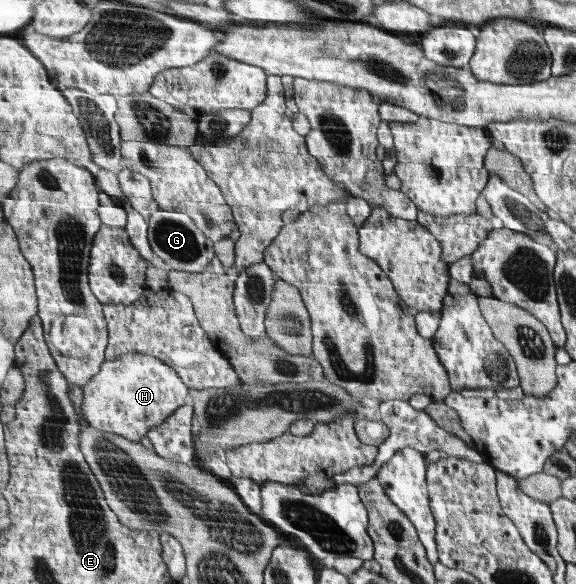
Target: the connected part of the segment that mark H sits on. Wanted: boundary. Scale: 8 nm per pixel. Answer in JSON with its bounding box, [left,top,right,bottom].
[84,352,191,441]

